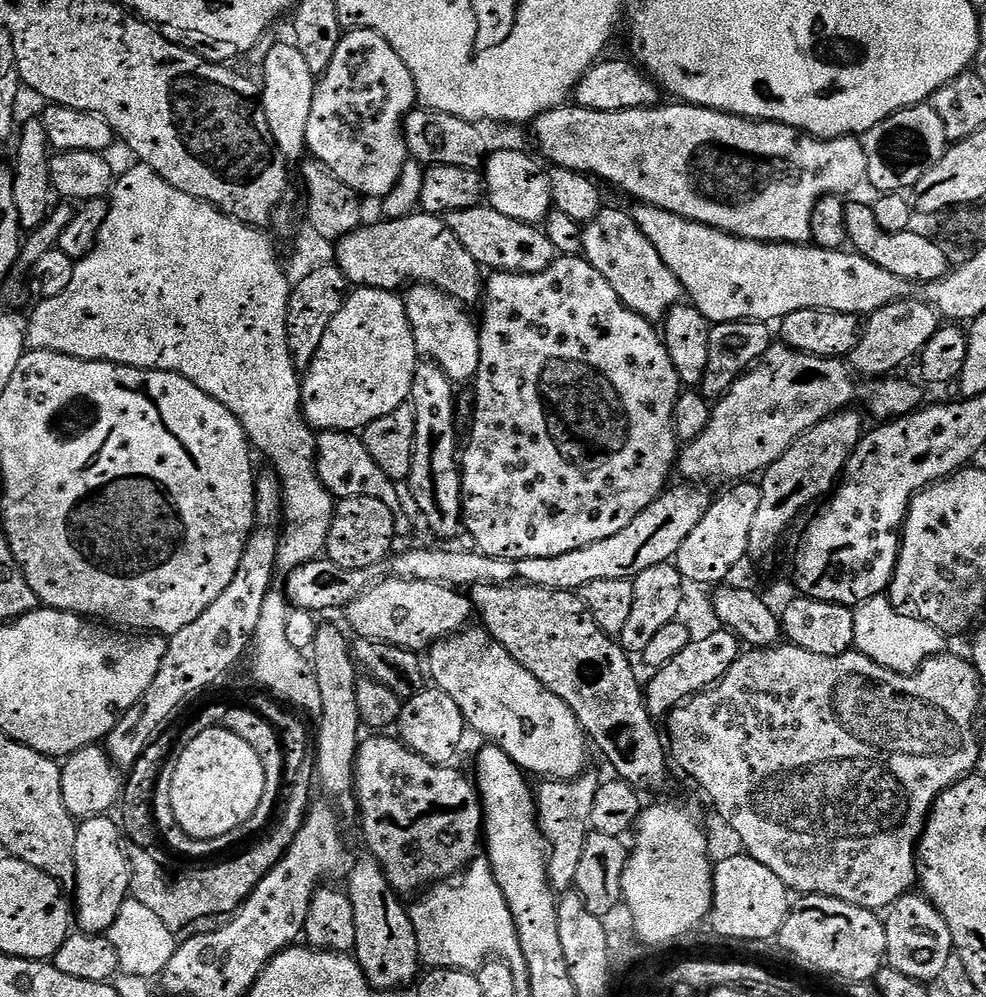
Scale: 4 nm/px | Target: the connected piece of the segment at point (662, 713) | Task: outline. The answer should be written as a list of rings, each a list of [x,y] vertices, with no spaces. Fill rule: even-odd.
[[[719,631],[710,633],[705,640],[692,639],[686,650],[682,650],[682,654],[674,654],[668,664],[651,673],[653,676],[646,680],[643,689],[644,701],[653,718],[667,717],[668,713],[689,697],[719,684],[721,678],[730,670],[730,666],[734,666],[734,662],[742,654],[742,641],[734,632]]]

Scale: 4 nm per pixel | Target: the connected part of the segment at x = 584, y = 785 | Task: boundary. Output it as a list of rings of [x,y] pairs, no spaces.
[[[591,770],[573,776],[571,779],[548,778],[536,792],[538,819],[545,836],[548,837],[550,855],[548,857],[548,879],[557,893],[563,894],[576,883],[578,862],[582,862],[582,846],[586,846],[586,838],[592,822],[594,798],[602,783]]]

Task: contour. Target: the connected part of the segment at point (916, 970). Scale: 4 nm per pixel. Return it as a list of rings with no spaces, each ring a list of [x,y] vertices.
[[[912,890],[907,896],[894,901],[892,907],[887,909],[884,929],[888,947],[886,960],[891,968],[902,970],[902,974],[915,980],[939,981],[946,960],[954,949],[946,918],[933,906],[927,896]]]

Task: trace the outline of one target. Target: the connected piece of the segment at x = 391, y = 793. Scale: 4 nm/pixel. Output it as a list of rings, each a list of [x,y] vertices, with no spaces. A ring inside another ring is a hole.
[[[372,734],[374,736],[361,739],[360,747],[356,749],[356,775],[354,777],[354,800],[360,804],[360,824],[364,827],[364,840],[368,843],[367,851],[373,858],[380,863],[382,870],[386,874],[386,878],[390,882],[390,886],[397,894],[405,894],[404,892],[416,892],[427,890],[433,884],[439,884],[445,880],[451,880],[453,876],[464,871],[473,860],[477,859],[479,850],[482,848],[482,825],[484,822],[484,813],[480,802],[480,795],[476,790],[471,779],[468,780],[462,773],[456,769],[456,766],[447,764],[435,764],[419,755],[419,753],[406,747],[403,740],[395,735],[382,736],[386,734]]]

